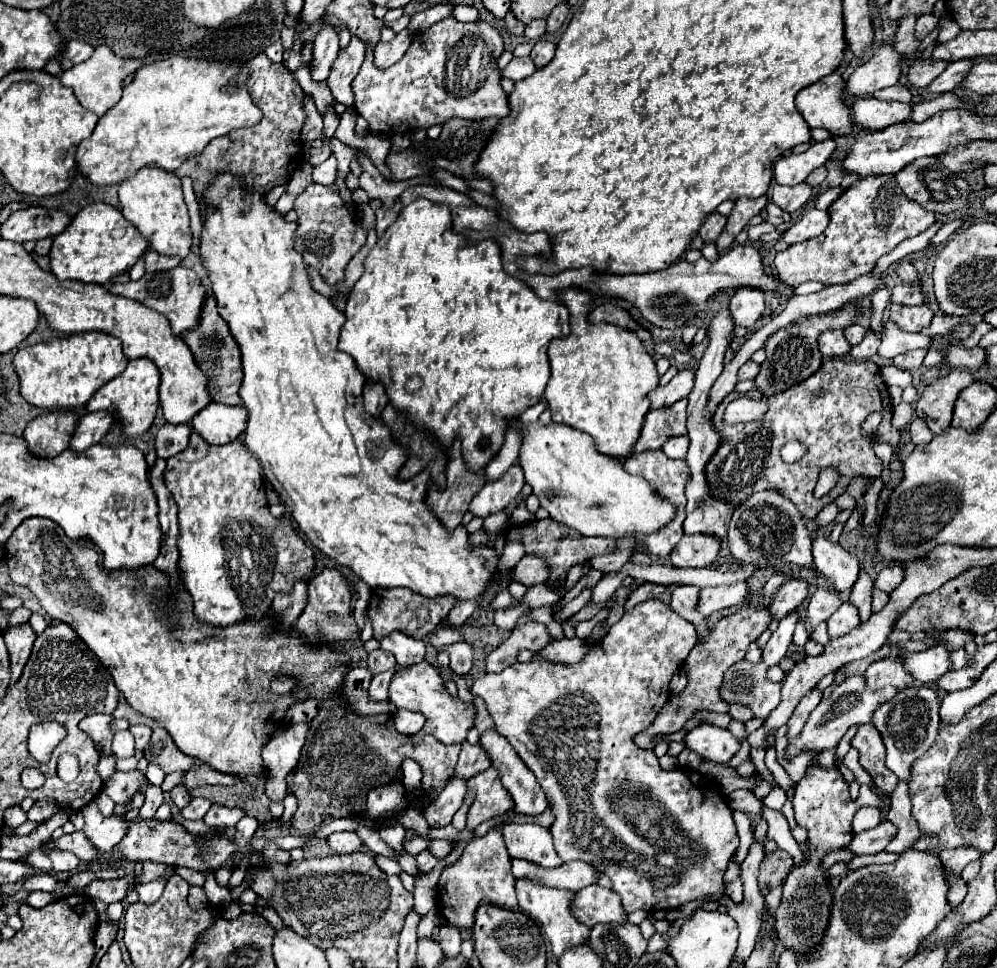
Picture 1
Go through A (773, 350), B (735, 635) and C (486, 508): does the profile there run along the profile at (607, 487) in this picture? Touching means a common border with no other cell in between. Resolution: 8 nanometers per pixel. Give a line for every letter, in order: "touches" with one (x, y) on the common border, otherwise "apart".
A: apart
B: apart
C: touches (522, 472)

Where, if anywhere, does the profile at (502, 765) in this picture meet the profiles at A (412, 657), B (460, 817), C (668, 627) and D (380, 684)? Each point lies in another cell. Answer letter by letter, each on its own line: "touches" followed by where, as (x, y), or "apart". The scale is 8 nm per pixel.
A: apart
B: apart
C: touches (524, 764)
D: apart

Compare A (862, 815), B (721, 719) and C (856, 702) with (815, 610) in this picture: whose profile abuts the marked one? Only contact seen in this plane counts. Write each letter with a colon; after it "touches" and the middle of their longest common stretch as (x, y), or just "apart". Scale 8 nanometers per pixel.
A: apart
B: apart
C: apart

